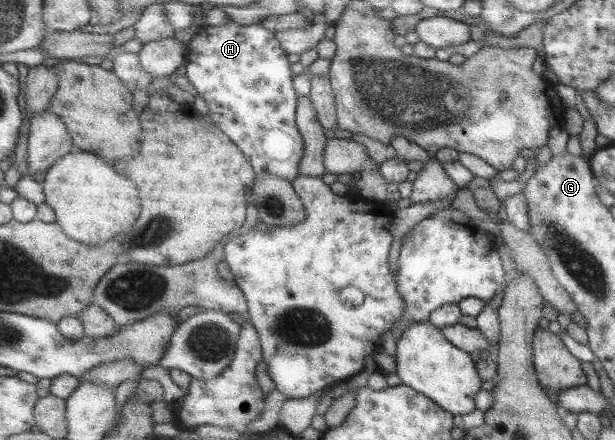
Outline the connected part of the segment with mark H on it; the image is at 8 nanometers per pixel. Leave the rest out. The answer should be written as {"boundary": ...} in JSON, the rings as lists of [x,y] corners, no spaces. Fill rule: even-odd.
{"boundary":[[[229,20],[223,26],[209,26],[191,40],[186,76],[197,88],[199,95],[205,98],[215,124],[235,141],[251,161],[257,172],[256,178],[277,175],[294,183],[301,173],[299,169],[305,155],[306,140],[297,122],[300,96],[293,86],[293,70],[287,55],[276,34],[269,32],[262,24],[245,26]]]}

